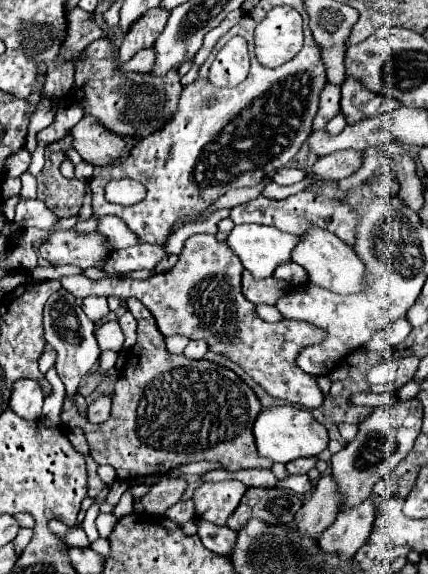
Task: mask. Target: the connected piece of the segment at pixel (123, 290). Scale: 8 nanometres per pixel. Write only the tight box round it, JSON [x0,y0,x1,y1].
[61,235,323,407]

